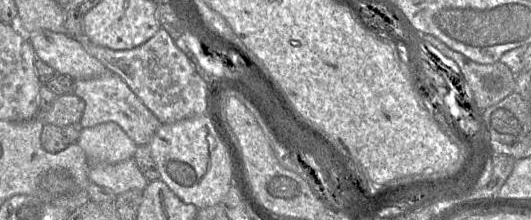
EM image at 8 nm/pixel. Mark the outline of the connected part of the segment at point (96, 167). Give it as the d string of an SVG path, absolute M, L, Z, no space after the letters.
M134 158L115 164L91 164L88 178L90 183L108 188L116 195L131 189L143 191L149 183Z

